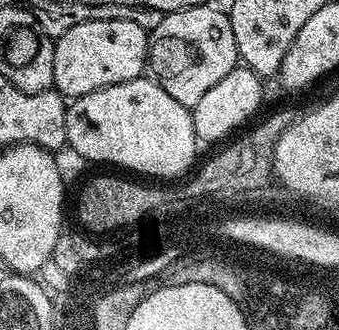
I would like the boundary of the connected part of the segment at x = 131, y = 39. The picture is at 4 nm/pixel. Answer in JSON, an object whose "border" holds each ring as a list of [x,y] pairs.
{"border":[[[108,19],[107,21],[83,21],[83,25],[75,25],[63,33],[53,45],[55,49],[55,81],[53,87],[64,95],[66,100],[72,101],[83,97],[87,93],[95,93],[104,87],[110,87],[123,81],[142,78],[149,58],[149,37],[139,25],[132,21],[119,21]]]}

